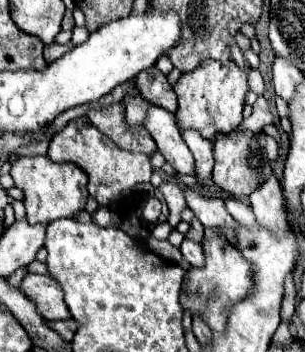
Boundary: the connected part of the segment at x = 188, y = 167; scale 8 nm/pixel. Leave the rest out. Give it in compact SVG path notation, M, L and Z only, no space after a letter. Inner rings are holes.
M149 105L149 113L143 121L145 129L149 131L149 135L153 137L153 141L157 143L157 149L163 153L163 157L169 161L169 165L179 173L179 175L195 175L195 157L189 151L189 147L185 145L185 141L179 135L177 123L175 123L175 115Z

